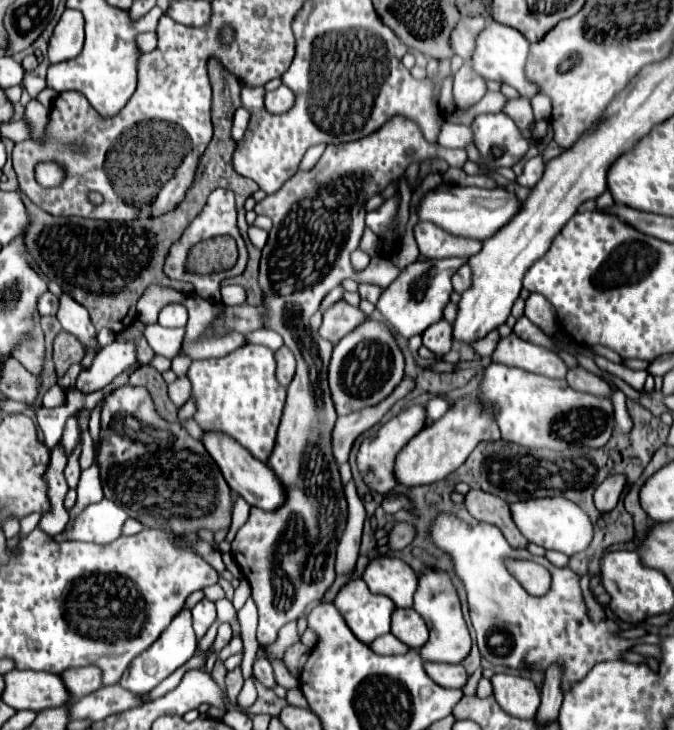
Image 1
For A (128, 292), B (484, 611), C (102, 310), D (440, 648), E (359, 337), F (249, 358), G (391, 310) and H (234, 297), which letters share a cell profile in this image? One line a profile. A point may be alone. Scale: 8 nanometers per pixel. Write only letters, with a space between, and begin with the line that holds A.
A C
B
D
E
F
G
H

